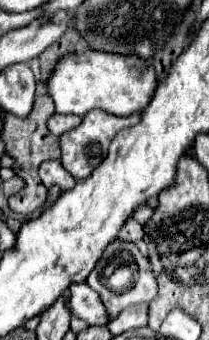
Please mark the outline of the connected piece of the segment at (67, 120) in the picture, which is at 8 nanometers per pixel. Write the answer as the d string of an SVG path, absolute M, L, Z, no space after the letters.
M54 114L54 116L48 120L48 130L50 130L54 136L62 136L64 132L76 128L80 122L82 122L82 118L76 118L76 116L72 116L72 114Z

